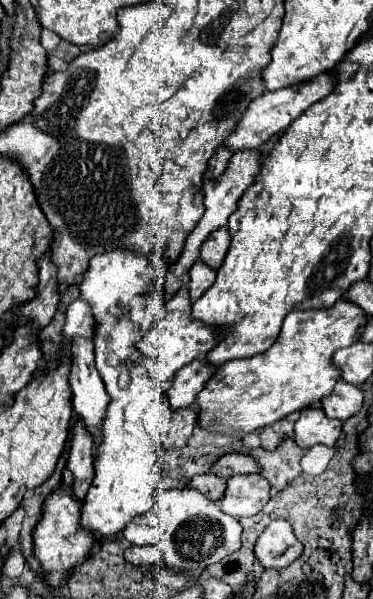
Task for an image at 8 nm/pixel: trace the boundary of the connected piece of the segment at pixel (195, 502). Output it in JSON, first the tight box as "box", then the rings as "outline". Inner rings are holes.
{"box":[124,488,242,572],"outline":[[[194,488],[162,490],[156,494],[148,512],[134,516],[124,528],[124,538],[136,546],[124,550],[126,562],[133,566],[168,566],[174,570],[202,572],[206,566],[220,562],[224,556],[240,550],[242,526],[236,518],[224,514],[218,502],[210,502]],[[152,544],[152,546],[146,546]]]}

